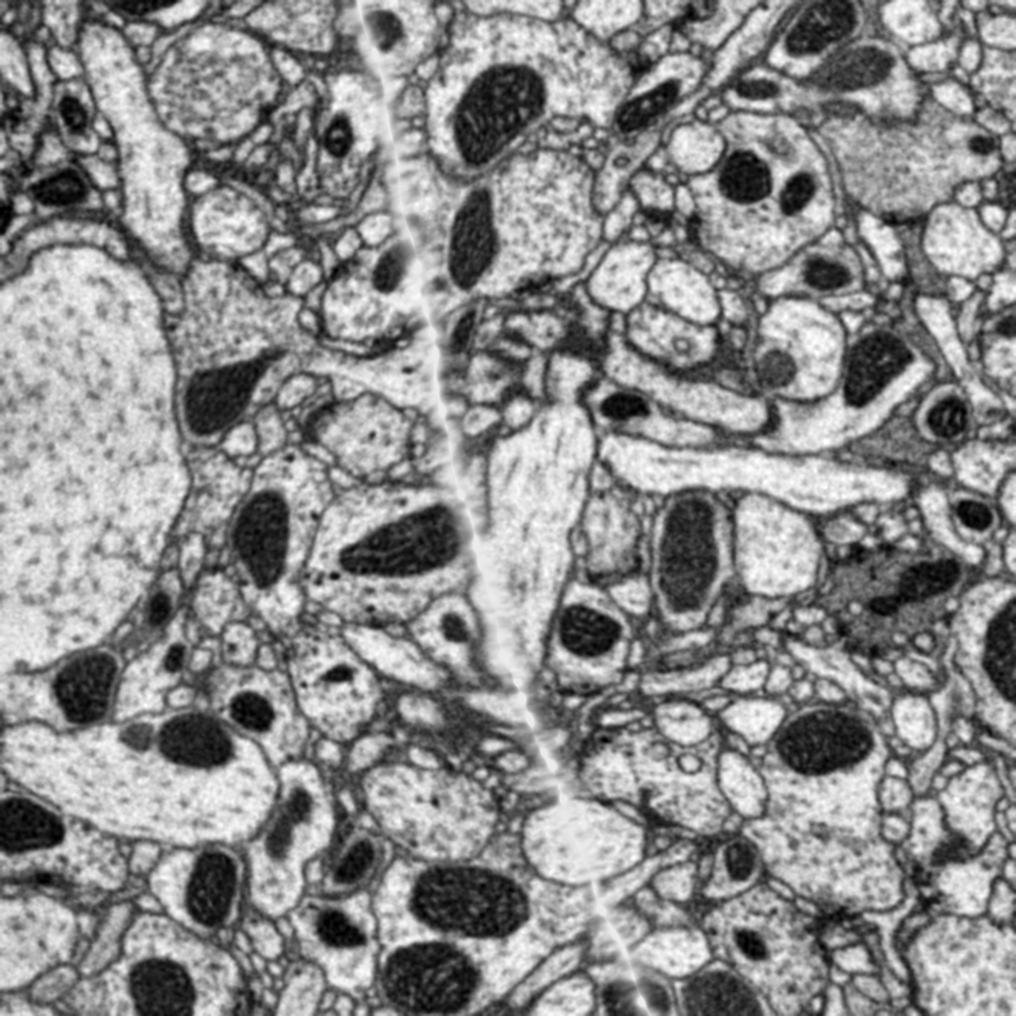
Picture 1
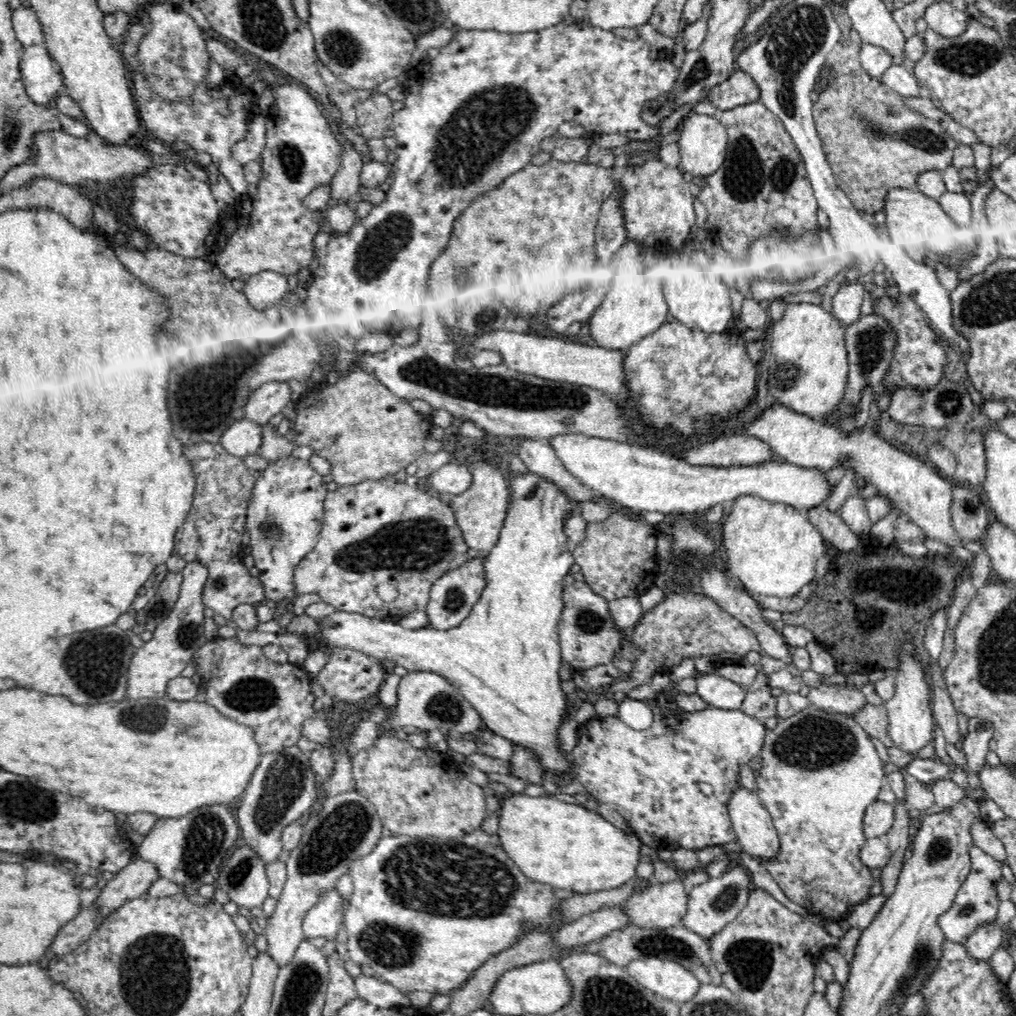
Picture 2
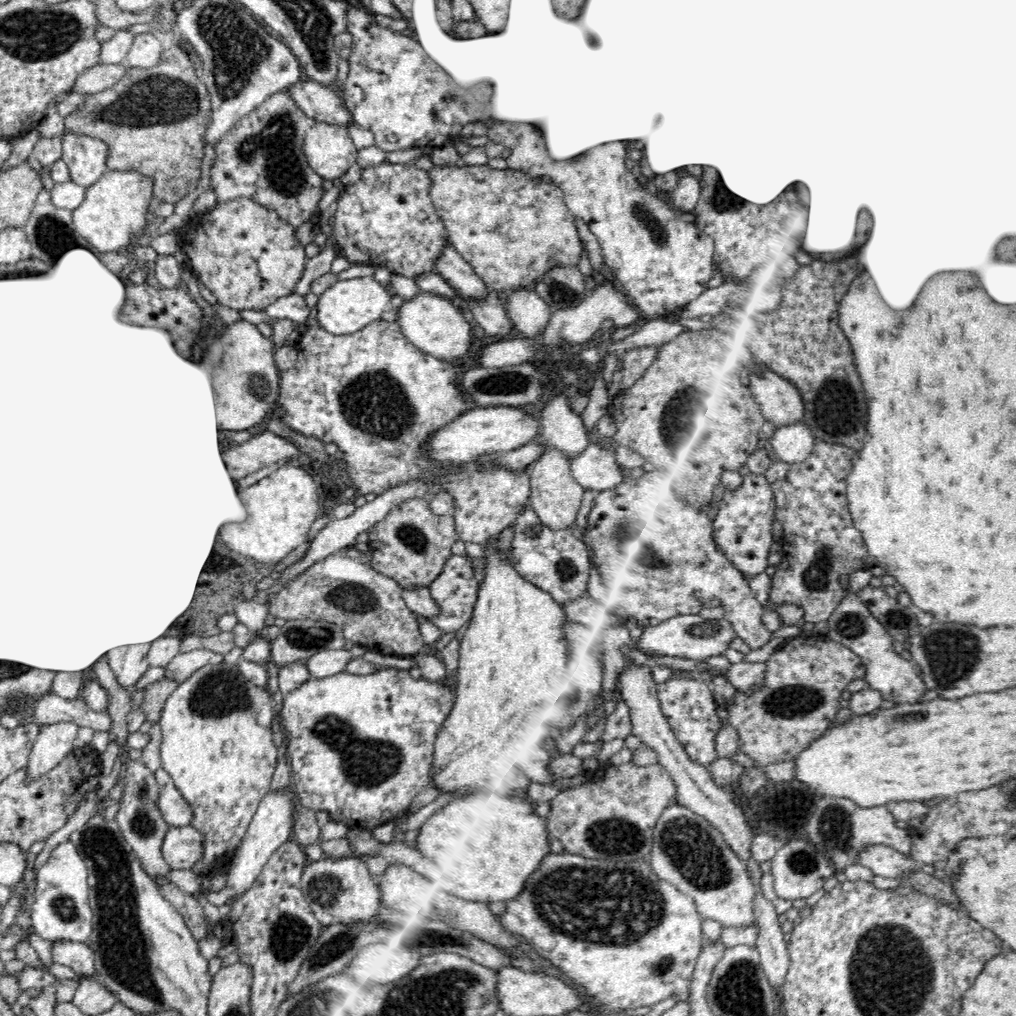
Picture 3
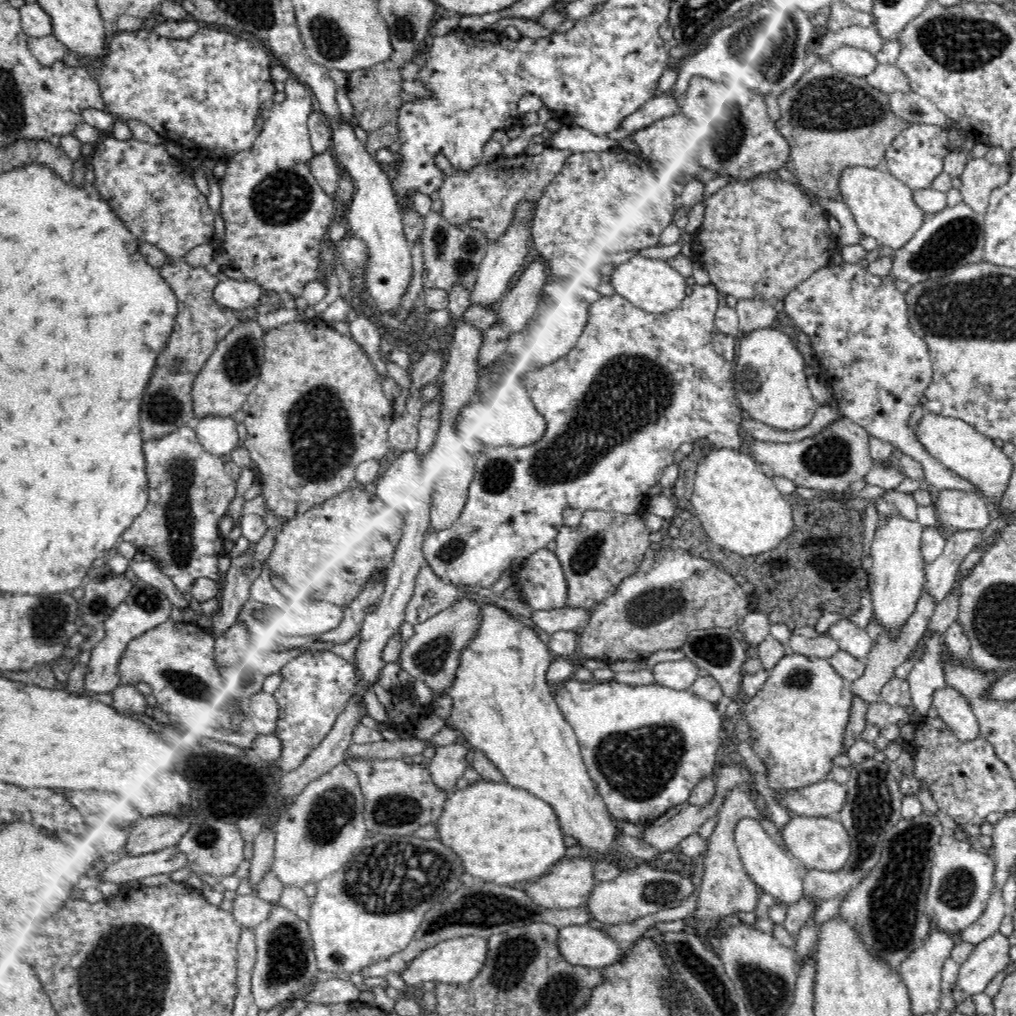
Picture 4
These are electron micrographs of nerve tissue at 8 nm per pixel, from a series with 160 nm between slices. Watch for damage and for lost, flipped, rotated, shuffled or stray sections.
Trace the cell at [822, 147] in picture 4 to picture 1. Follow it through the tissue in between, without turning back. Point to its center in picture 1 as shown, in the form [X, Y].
[897, 174]

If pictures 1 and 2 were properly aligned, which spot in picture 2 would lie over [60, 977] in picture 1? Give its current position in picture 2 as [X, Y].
[65, 961]

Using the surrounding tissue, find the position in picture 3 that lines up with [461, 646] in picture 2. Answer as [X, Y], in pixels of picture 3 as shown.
[548, 642]

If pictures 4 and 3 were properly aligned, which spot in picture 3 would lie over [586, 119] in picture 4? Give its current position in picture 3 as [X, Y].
[428, 128]

